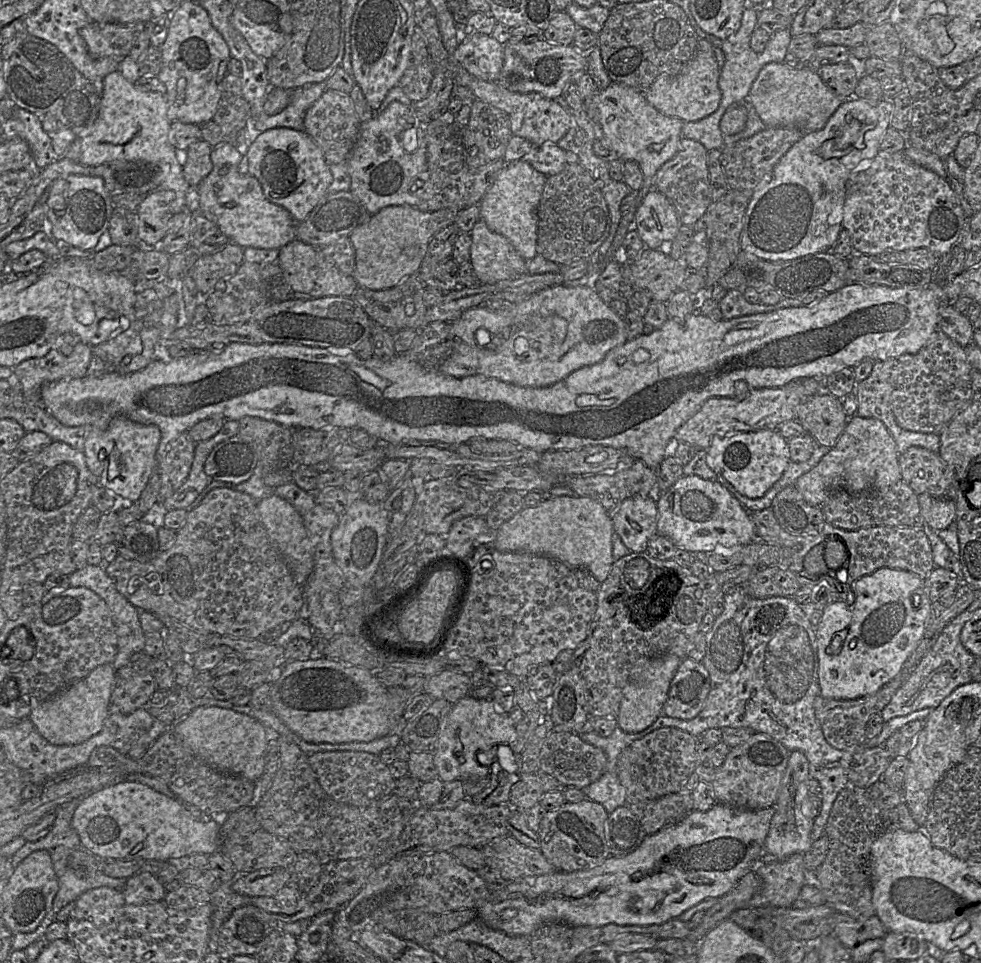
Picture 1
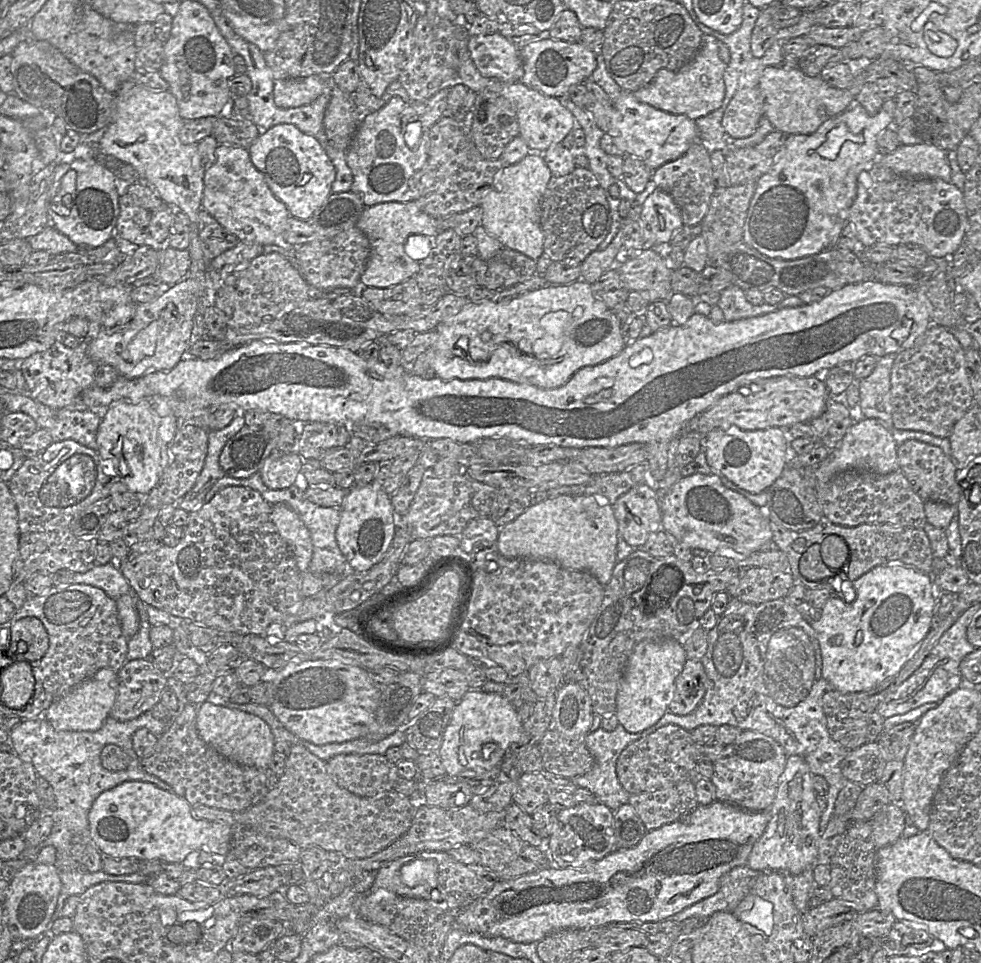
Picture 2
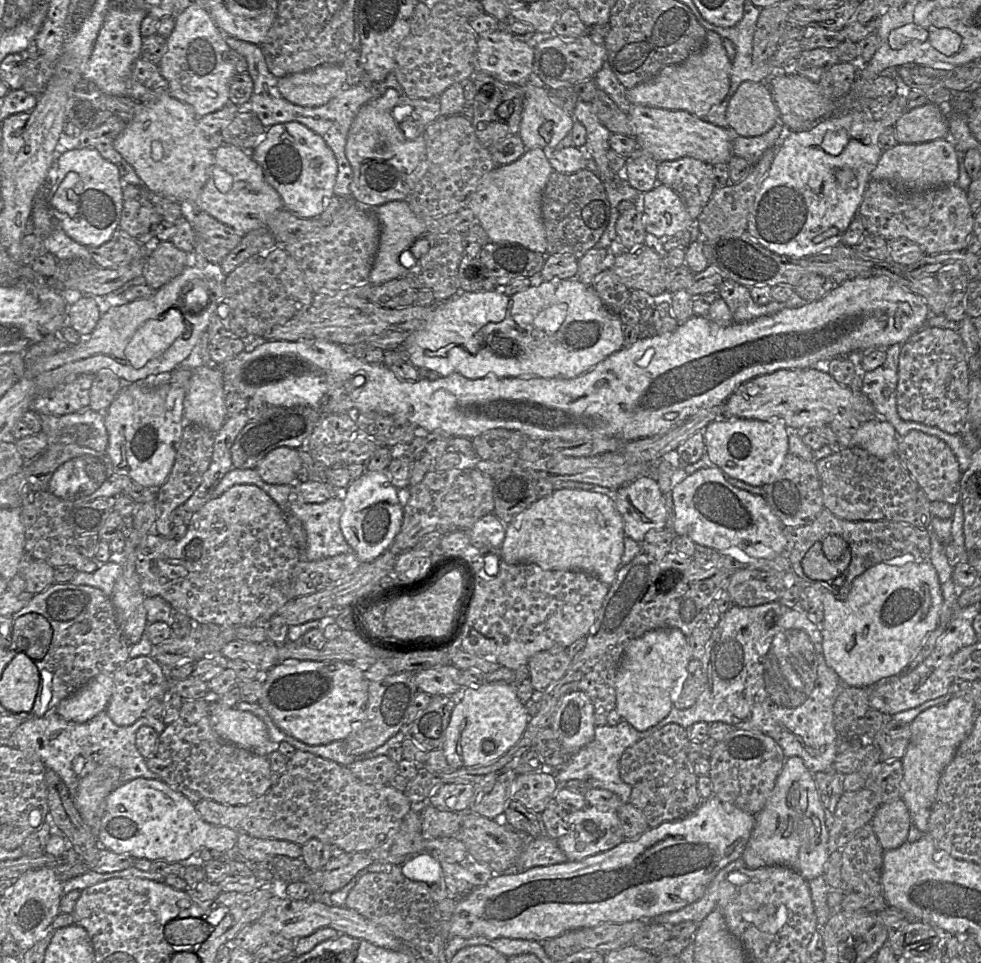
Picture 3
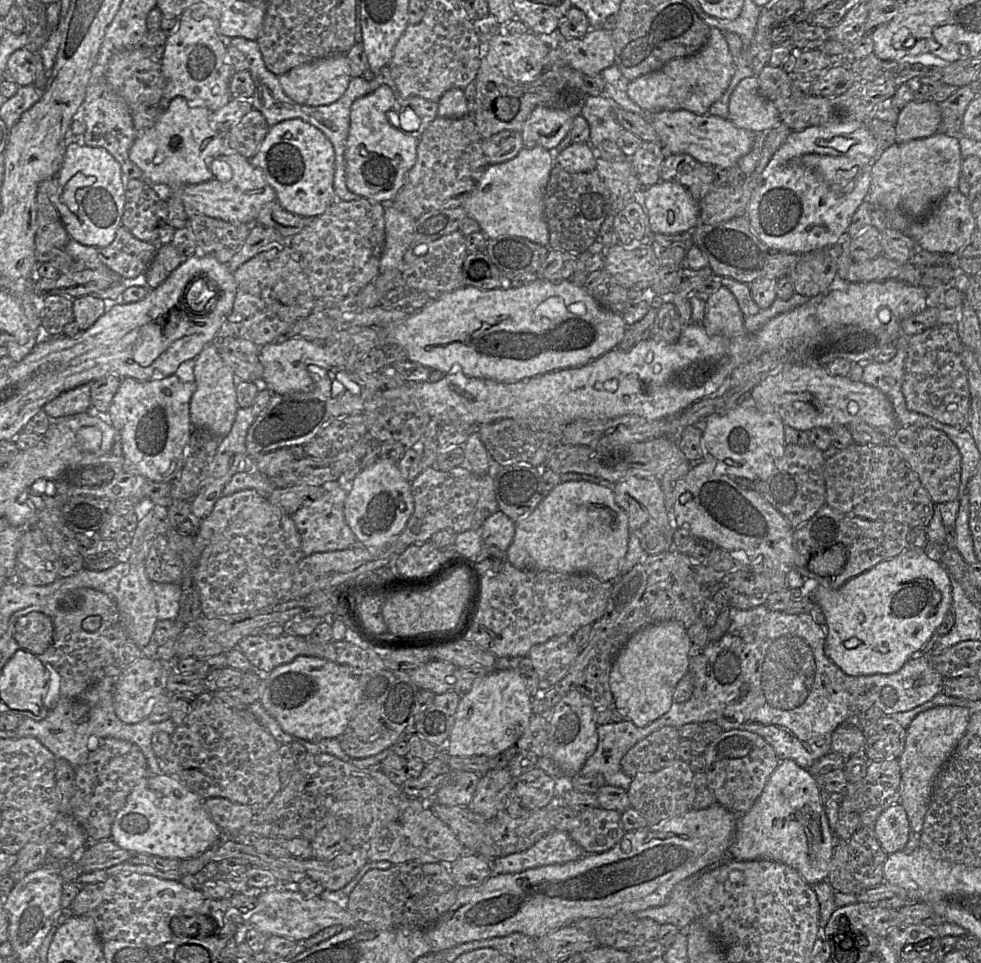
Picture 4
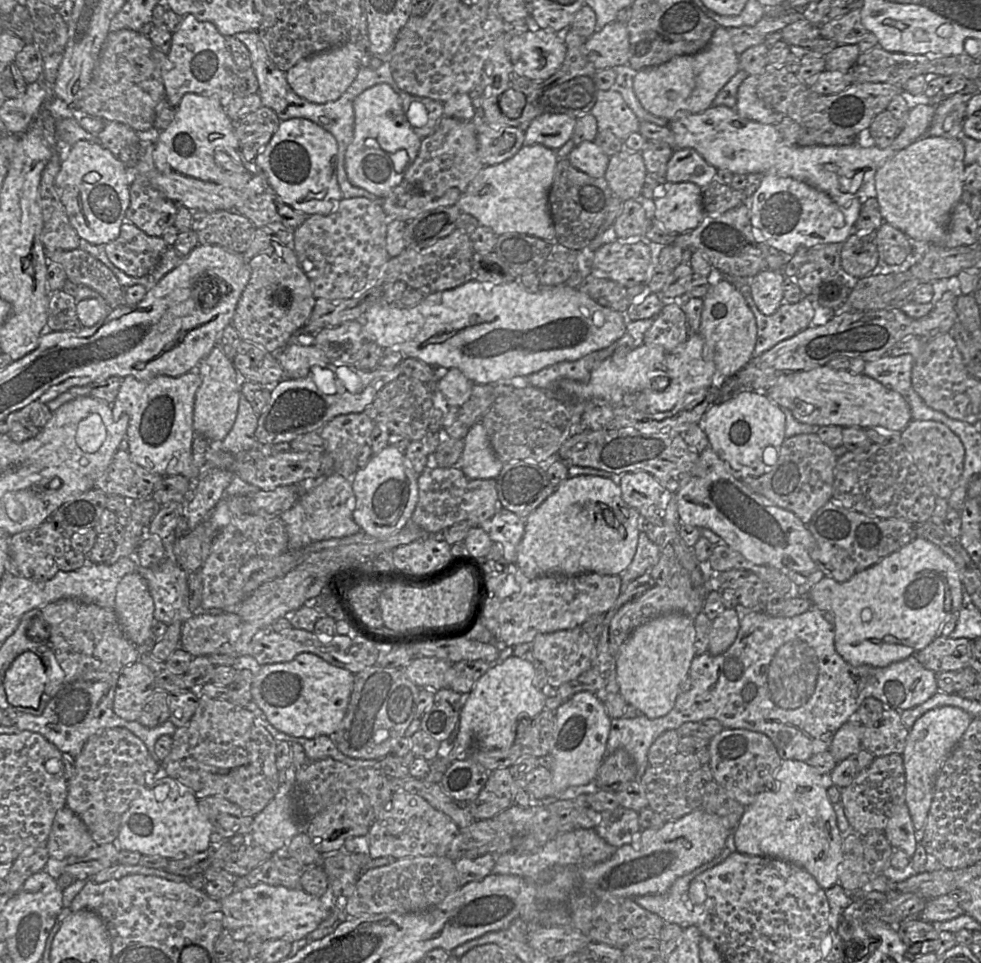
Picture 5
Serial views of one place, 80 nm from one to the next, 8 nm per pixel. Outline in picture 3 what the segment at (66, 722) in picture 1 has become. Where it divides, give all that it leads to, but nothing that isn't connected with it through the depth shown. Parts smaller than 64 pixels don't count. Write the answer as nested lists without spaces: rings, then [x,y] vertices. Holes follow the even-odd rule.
[[[101,673],[61,701],[57,714],[67,721],[86,723],[107,709],[113,692],[112,673]]]

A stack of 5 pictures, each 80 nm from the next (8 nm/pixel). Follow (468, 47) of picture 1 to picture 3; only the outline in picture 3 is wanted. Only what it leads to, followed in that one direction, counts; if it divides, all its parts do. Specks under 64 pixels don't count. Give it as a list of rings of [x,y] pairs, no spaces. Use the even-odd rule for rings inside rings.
[[[501,30],[481,35],[477,39],[476,70],[491,75],[500,82],[523,86],[532,80],[534,43],[519,40]]]

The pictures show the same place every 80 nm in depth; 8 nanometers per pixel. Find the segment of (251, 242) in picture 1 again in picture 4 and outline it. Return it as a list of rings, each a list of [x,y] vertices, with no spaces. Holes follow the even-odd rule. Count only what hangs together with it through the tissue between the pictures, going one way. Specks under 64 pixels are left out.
[[[238,152],[230,155],[220,155],[217,160],[228,163],[232,168],[232,178],[223,183],[216,179],[199,184],[185,185],[180,191],[172,191],[178,194],[183,205],[191,207],[200,214],[217,218],[231,224],[255,223],[260,209],[268,202],[276,200],[274,189],[267,183],[264,173],[252,165],[250,159]]]

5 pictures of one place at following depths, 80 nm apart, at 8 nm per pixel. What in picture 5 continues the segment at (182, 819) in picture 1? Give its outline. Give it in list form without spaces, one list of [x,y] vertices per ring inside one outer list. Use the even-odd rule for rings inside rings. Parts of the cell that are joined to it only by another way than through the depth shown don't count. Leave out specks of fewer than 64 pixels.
[[[160,769],[154,779],[147,779],[140,787],[123,815],[116,843],[120,850],[159,855],[169,860],[183,859],[208,849],[214,831],[214,826],[199,808],[193,791]]]

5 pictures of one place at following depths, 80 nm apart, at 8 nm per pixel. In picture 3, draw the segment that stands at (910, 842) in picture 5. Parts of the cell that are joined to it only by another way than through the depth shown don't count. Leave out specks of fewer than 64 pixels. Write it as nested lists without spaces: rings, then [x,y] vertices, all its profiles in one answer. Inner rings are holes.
[[[902,799],[879,806],[871,825],[884,851],[899,848],[912,825],[910,813]]]

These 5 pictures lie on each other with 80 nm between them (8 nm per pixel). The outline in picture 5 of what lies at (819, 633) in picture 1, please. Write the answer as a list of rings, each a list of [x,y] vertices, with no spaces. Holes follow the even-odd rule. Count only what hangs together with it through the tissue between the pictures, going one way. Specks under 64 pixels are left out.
[[[917,537],[845,582],[839,583],[828,577],[812,580],[808,598],[812,606],[833,613],[835,649],[848,664],[881,668],[914,656],[938,637],[946,619],[959,611],[963,592],[954,561],[935,544]]]

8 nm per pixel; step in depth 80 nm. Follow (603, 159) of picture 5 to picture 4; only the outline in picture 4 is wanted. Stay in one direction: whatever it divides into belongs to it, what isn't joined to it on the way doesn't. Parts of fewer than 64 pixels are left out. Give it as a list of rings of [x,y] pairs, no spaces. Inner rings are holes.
[[[573,143],[554,153],[554,164],[569,173],[590,172],[596,168],[597,152],[589,143]]]

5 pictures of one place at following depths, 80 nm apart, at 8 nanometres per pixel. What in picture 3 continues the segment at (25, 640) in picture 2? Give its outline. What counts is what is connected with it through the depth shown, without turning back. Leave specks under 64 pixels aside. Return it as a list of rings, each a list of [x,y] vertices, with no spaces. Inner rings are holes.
[[[29,613],[18,618],[13,625],[11,649],[24,652],[37,661],[48,652],[53,637],[49,621],[37,613]]]

